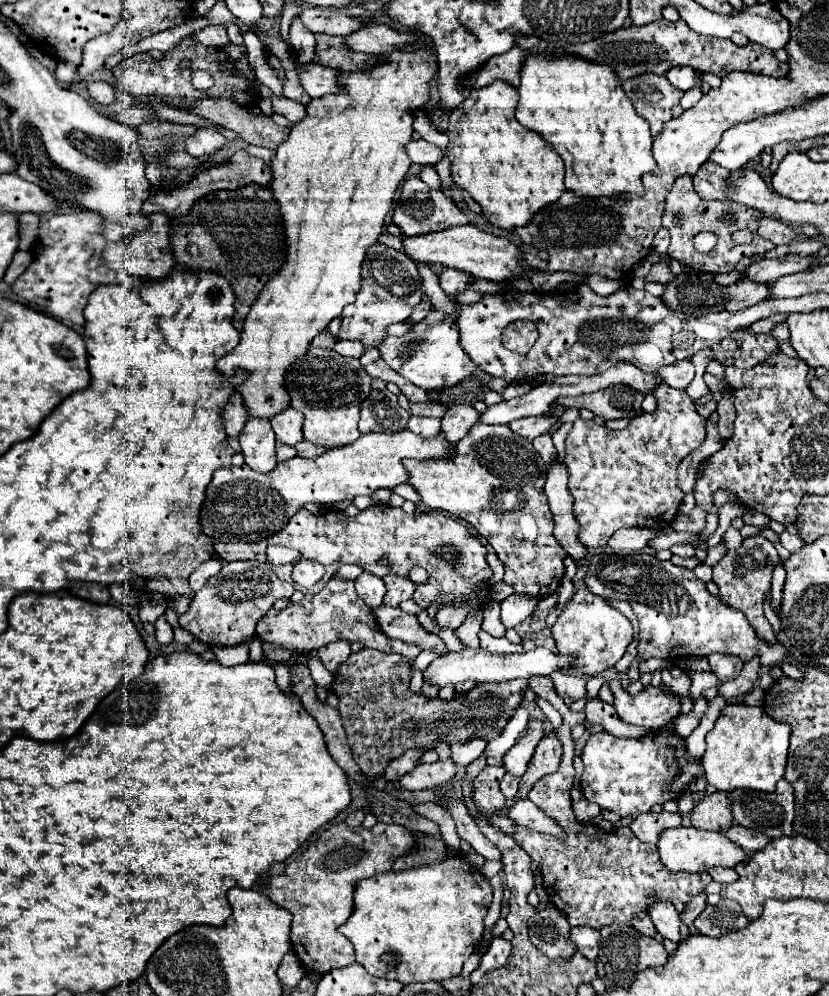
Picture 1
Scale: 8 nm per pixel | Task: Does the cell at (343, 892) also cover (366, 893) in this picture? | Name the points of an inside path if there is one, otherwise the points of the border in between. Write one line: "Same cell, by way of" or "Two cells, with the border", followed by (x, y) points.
Two cells, with the border (340, 932), (338, 927), (344, 924), (353, 913), (356, 885), (361, 880), (371, 878), (371, 876), (376, 876), (377, 874), (390, 872), (393, 869)

